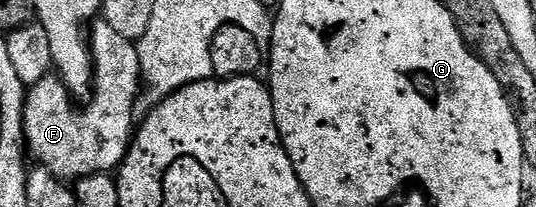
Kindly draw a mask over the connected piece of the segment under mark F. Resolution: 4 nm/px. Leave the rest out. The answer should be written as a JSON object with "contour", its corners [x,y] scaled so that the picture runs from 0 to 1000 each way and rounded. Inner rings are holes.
{"contour":[[[190,97],[170,111],[168,217],[175,411],[159,531],[142,531],[144,498],[104,367],[80,377],[58,415],[45,507],[50,739],[62,768],[67,758],[80,816],[114,870],[147,870],[166,860],[170,841],[215,826],[239,749],[239,710],[250,662],[246,546],[256,546],[256,473],[265,440],[252,217],[220,174],[220,155]]]}

